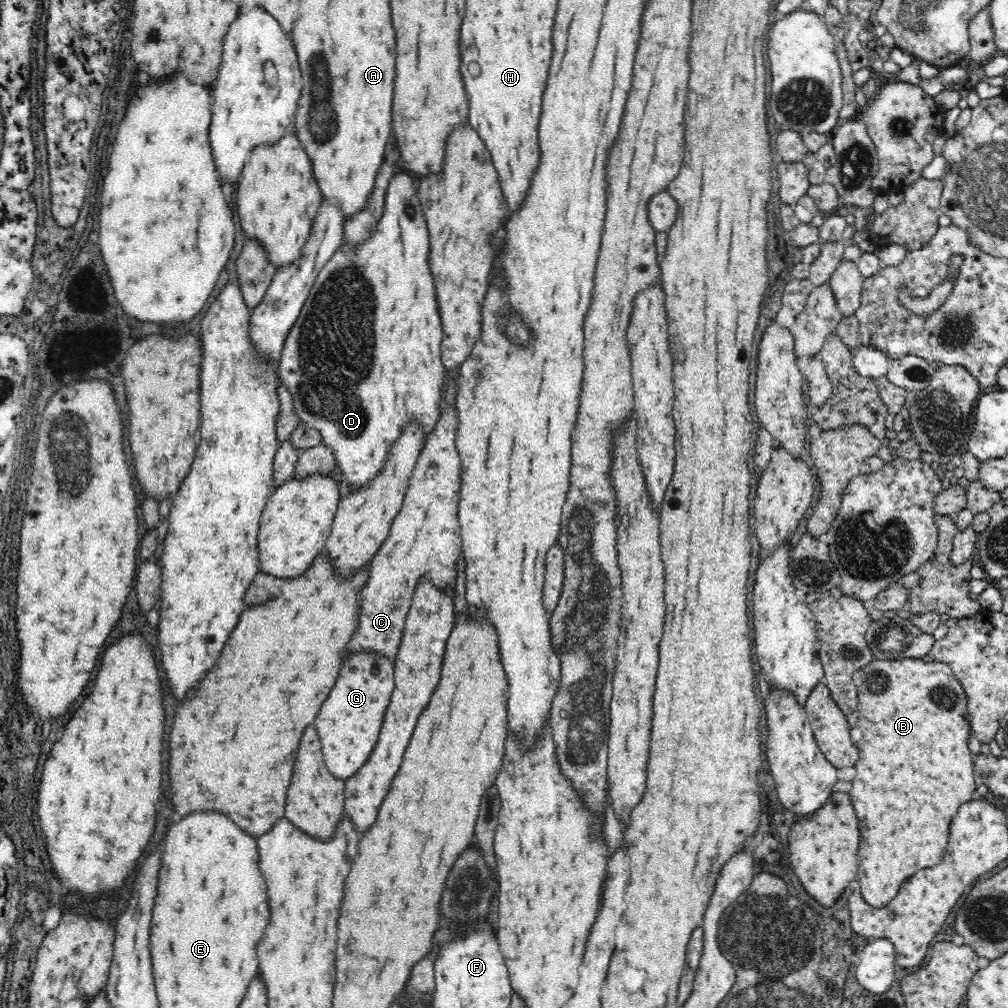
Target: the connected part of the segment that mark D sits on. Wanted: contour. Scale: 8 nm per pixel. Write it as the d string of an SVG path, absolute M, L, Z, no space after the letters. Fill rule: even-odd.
M397 168L390 184L388 184L382 213L382 217L368 240L364 240L360 244L341 245L332 256L332 259L318 273L316 282L314 282L310 294L306 298L294 326L292 326L288 337L284 340L277 368L279 382L284 384L292 395L296 416L301 422L305 422L306 426L315 428L320 433L320 443L332 449L338 471L341 471L341 474L345 477L344 480L348 482L348 488L351 491L366 486L368 482L375 480L376 476L380 474L382 466L386 464L384 460L388 456L388 450L390 450L392 442L396 442L398 436L402 434L402 430L404 430L402 426L406 422L417 422L419 428L426 435L434 430L437 420L440 418L440 402L442 402L442 393L444 392L442 386L444 386L446 368L441 361L442 319L439 315L438 303L435 297L432 273L428 267L428 254L430 254L428 221L424 217L424 207L418 201L418 190L414 185L414 179L410 178L409 172Z

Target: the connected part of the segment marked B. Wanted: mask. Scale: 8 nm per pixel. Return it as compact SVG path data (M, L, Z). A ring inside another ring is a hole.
M921 658L896 660L874 659L853 676L858 692L860 718L868 722L860 726L862 740L858 742L860 758L856 778L852 780L850 800L854 804L860 826L860 866L858 882L861 894L870 907L881 909L897 895L902 882L926 866L936 866L948 844L948 828L958 808L972 800L976 780L972 772L969 749L971 726L968 718L968 698L964 688L945 662ZM876 678L884 680L884 688L876 688Z

